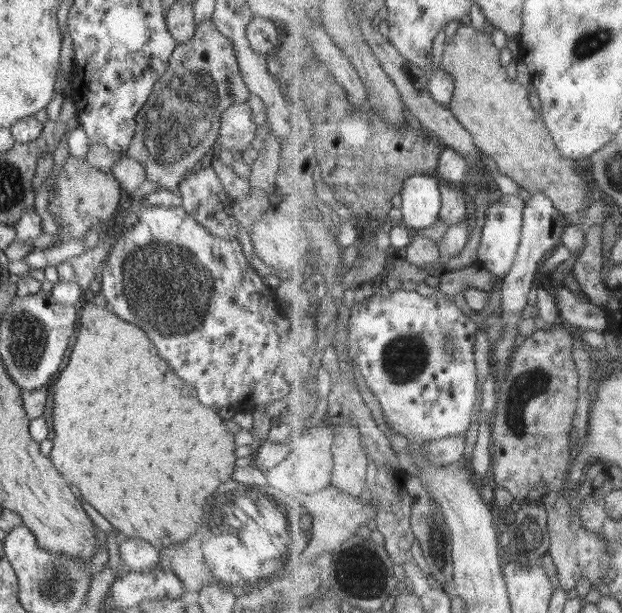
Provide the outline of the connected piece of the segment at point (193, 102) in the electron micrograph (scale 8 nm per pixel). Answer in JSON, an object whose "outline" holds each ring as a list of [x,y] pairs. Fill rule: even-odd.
{"outline":[[[201,21],[196,25],[194,37],[185,44],[178,44],[173,50],[169,67],[153,86],[149,99],[137,113],[136,132],[124,154],[137,159],[146,172],[146,179],[153,182],[157,190],[167,189],[176,193],[179,191],[179,182],[193,173],[197,166],[219,155],[221,145],[217,135],[221,113],[237,102],[247,102],[250,97],[251,93],[243,81],[231,39],[225,38],[211,21]],[[215,75],[219,75],[217,93],[213,79],[209,79]]]}

